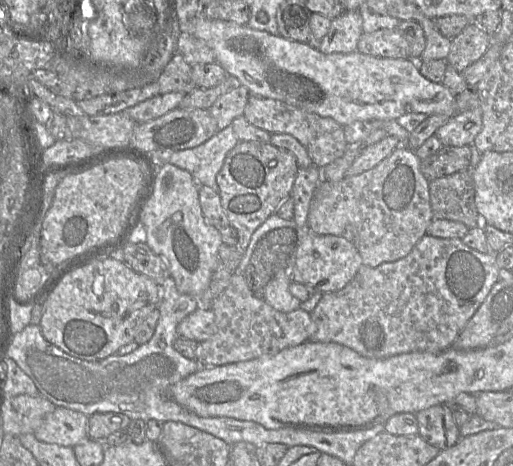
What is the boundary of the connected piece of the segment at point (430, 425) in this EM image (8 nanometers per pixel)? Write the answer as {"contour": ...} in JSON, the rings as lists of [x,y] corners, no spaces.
{"contour":[[[438,404],[415,414],[418,434],[429,444],[444,450],[454,446],[461,439],[460,429],[453,418],[452,409]]]}

